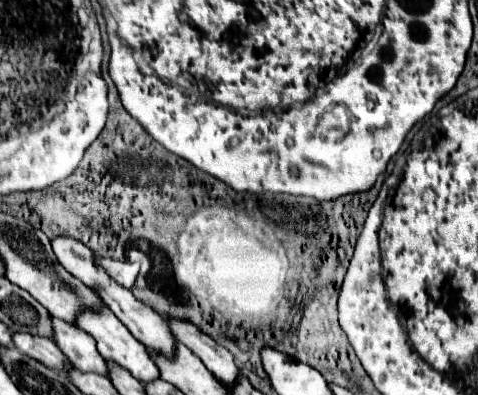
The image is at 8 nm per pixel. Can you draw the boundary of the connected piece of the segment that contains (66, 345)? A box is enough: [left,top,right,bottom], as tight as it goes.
[51,318,105,374]

